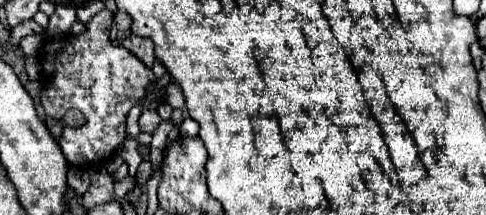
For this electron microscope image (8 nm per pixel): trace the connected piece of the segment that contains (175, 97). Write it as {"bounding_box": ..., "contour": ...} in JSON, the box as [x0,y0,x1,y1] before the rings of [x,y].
{"bounding_box":[166,83,184,109],"contour":[[[168,83],[166,87],[166,99],[174,109],[182,109],[184,107],[184,93],[180,91],[180,87],[176,83]]]}

